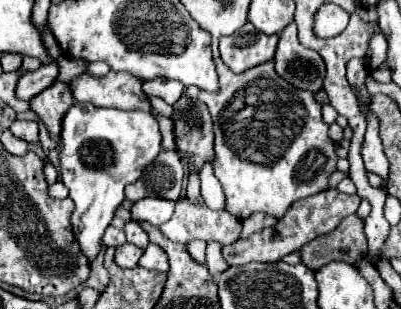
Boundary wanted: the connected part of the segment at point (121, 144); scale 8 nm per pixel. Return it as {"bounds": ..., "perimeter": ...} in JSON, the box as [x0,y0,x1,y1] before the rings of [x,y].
{"bounds":[59,102,159,264],"perimeter":[[[75,102],[73,108],[69,108],[63,116],[59,146],[61,180],[69,188],[69,198],[75,202],[75,210],[71,214],[71,232],[89,264],[93,264],[103,250],[101,238],[125,200],[125,186],[139,180],[159,150],[159,122],[149,112],[125,112]]]}

